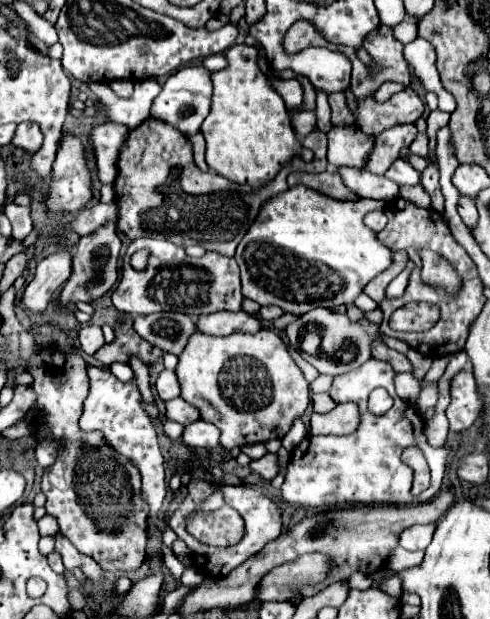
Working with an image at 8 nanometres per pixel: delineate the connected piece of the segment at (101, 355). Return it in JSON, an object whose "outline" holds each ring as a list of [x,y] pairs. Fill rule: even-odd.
{"outline":[[[121,313],[113,329],[115,329],[115,341],[103,345],[93,355],[103,367],[113,365],[115,361],[129,363],[131,357],[139,357],[147,367],[151,367],[163,355],[161,349],[155,349],[151,343],[143,341],[143,337],[139,337],[133,331],[133,317],[129,313]]]}

